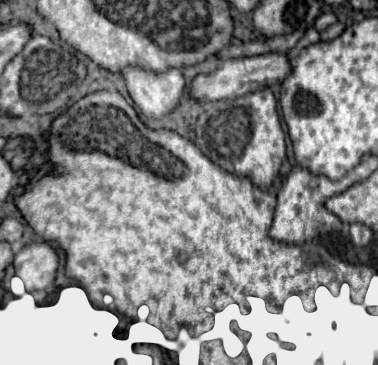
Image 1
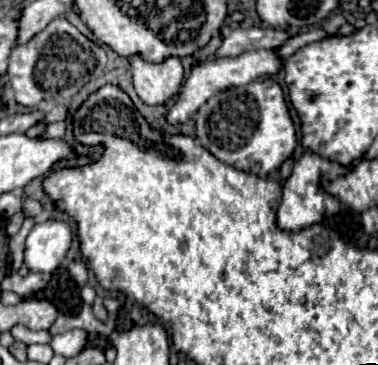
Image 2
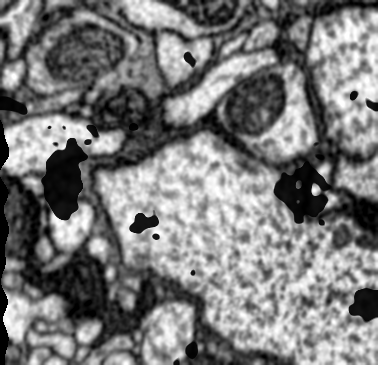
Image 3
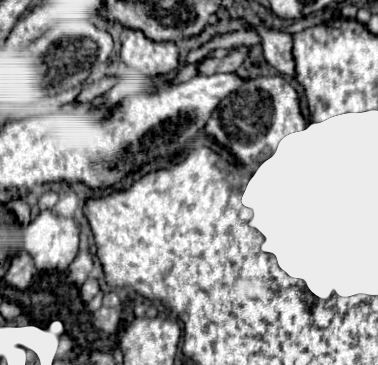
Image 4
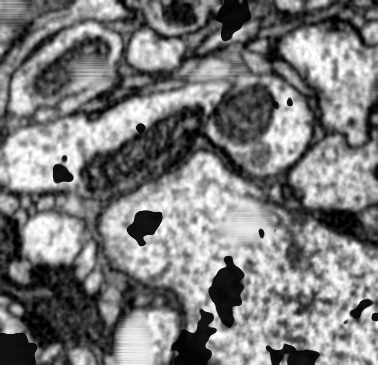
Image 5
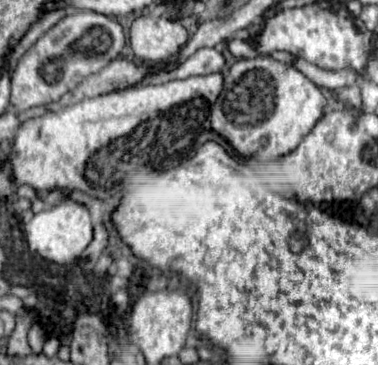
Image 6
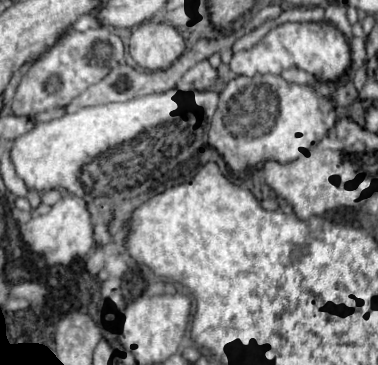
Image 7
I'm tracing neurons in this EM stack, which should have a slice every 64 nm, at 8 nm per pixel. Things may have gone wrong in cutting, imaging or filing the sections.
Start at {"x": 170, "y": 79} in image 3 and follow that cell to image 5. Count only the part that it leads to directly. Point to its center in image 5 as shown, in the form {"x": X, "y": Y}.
{"x": 148, "y": 52}

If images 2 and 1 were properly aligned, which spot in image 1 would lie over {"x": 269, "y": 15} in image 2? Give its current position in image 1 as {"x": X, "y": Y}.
{"x": 268, "y": 23}

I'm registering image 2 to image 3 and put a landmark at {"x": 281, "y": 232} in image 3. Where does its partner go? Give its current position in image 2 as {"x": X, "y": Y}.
{"x": 258, "y": 245}

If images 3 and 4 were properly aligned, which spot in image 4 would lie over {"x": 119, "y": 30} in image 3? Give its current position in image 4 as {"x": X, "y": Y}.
{"x": 89, "y": 34}

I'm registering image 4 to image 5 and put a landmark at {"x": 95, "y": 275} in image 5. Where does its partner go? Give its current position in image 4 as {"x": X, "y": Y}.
{"x": 95, "y": 278}

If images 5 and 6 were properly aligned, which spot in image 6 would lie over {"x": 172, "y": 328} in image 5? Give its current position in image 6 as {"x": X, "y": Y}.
{"x": 181, "y": 319}

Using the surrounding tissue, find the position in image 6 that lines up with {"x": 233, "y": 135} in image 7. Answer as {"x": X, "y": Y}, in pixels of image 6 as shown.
{"x": 236, "y": 121}

